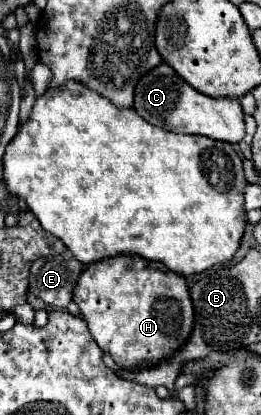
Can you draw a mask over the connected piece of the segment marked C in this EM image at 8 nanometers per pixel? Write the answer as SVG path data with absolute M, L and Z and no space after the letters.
M167 63L151 69L135 87L135 103L133 109L151 125L175 131L175 133L193 133L205 135L219 141L239 143L245 135L243 111L237 99L233 97L207 97L195 91L189 83L185 83Z

